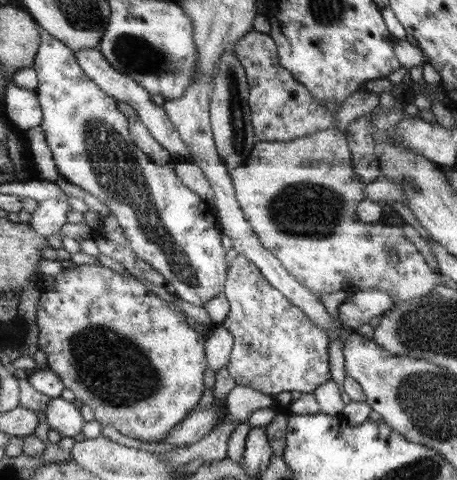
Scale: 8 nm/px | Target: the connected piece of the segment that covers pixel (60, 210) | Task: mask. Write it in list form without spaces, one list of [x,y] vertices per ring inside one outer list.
[[[49,198],[39,203],[28,222],[30,232],[37,232],[43,238],[58,234],[60,228],[67,223],[67,212],[73,210],[66,198]]]

